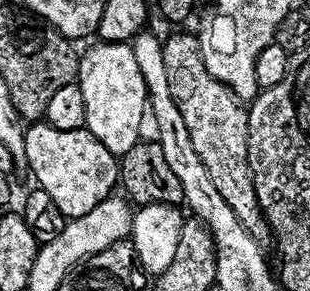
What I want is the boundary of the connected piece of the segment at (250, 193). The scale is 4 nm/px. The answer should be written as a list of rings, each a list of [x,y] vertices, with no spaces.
[[[189,33],[166,36],[163,41],[163,64],[167,66],[167,87],[171,87],[171,99],[175,99],[179,115],[183,115],[187,135],[191,135],[191,143],[195,151],[199,151],[199,159],[203,159],[203,167],[207,167],[219,195],[227,199],[227,207],[239,215],[239,223],[247,227],[252,237],[268,238],[271,230],[261,213],[247,159],[249,115],[246,106],[227,86],[205,72],[201,42],[194,34],[193,37]]]

